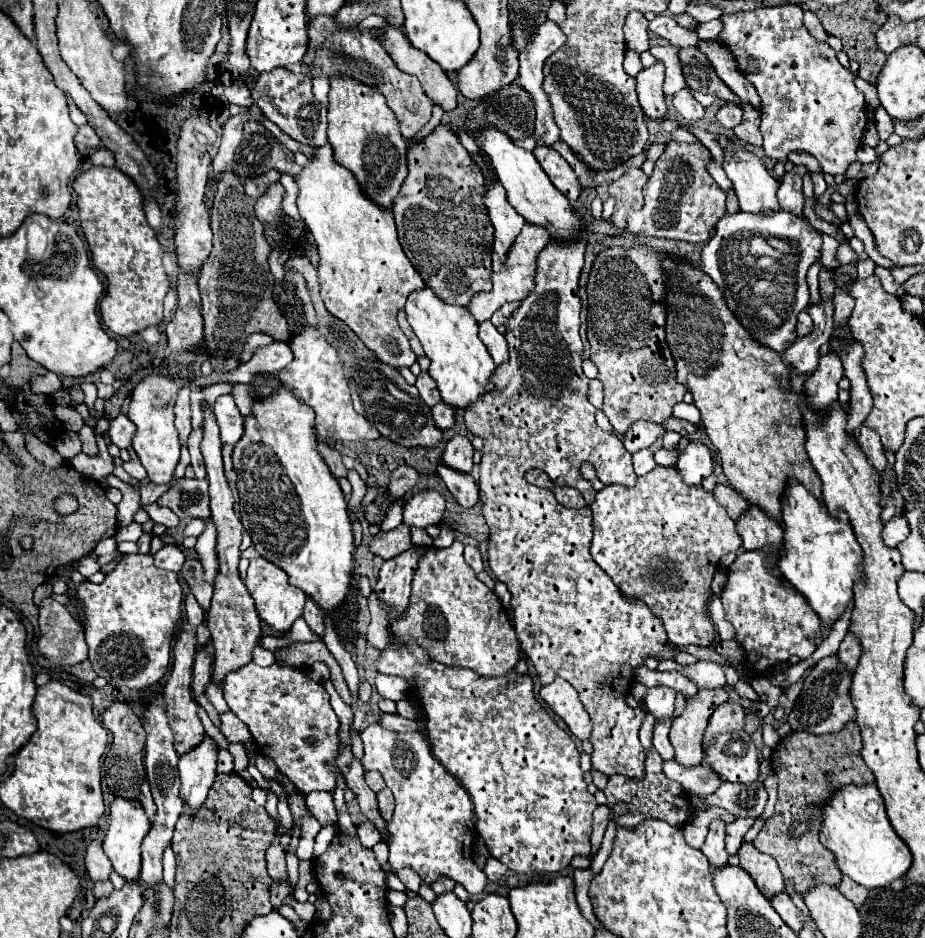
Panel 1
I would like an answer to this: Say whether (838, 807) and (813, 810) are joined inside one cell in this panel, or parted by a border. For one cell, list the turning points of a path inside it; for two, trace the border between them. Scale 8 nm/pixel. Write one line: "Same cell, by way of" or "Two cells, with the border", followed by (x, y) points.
Two cells, with the border (837, 863), (835, 853), (831, 852), (820, 841), (820, 829), (824, 820), (823, 810), (828, 801), (841, 788), (848, 785), (876, 784)

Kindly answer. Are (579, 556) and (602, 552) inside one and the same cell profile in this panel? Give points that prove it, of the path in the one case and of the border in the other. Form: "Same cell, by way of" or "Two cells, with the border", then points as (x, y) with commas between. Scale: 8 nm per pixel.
Two cells, with the border (595, 499), (591, 506), (593, 525), (591, 556), (603, 569), (603, 572), (621, 589), (621, 592), (624, 592), (625, 596), (633, 598)

